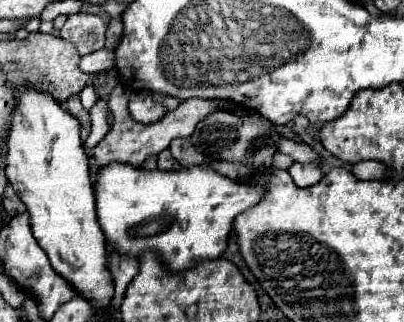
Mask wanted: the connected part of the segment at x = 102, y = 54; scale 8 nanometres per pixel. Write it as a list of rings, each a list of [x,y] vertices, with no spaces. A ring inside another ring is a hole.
[[[101,48],[93,54],[85,54],[81,56],[81,64],[79,68],[87,74],[95,74],[95,72],[103,72],[107,68],[113,68],[115,62],[113,62],[113,50],[107,50],[107,48]]]

